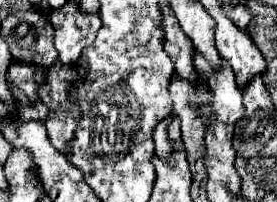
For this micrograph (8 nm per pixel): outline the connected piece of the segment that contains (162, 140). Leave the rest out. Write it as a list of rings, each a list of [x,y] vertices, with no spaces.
[[[169,115],[165,121],[161,121],[153,129],[153,141],[155,141],[155,153],[157,153],[157,157],[169,157],[169,137],[167,137],[165,129],[169,127],[169,121],[173,121],[173,117],[177,117],[177,115]]]

